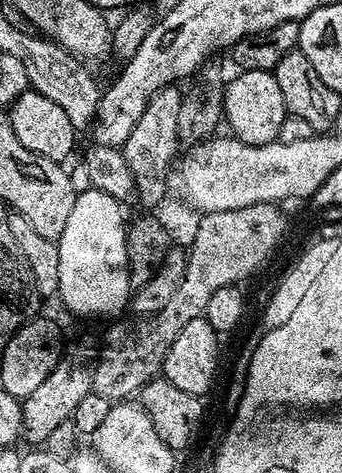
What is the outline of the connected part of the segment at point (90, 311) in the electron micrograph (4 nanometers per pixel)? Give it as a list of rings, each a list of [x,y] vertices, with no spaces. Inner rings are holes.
[[[91,188],[86,191],[82,191],[80,193],[77,193],[76,199],[74,200],[74,208],[70,208],[70,217],[66,220],[66,228],[62,228],[62,232],[60,233],[59,239],[56,242],[56,247],[58,248],[58,302],[61,302],[62,305],[65,306],[66,309],[69,310],[72,314],[77,314],[80,318],[108,318],[111,319],[113,316],[111,314],[116,314],[119,312],[120,309],[127,307],[130,302],[130,287],[128,284],[128,227],[126,225],[126,217],[124,218],[124,206],[122,205],[122,202],[118,199],[115,199],[114,196],[107,195],[104,190],[101,188]]]

